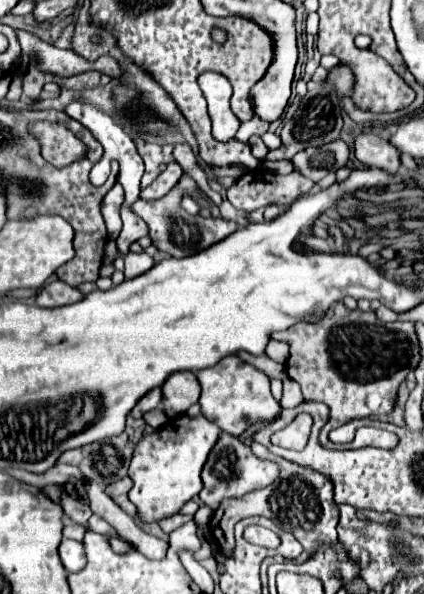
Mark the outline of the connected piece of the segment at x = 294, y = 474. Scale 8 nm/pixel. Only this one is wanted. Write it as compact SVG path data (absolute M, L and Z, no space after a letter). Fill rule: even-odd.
M252 444L252 450L258 458L276 462L280 466L280 476L270 486L264 486L262 490L252 490L252 494L246 494L242 498L226 498L226 502L222 502L220 508L214 512L214 518L212 518L210 526L214 526L214 532L216 532L216 538L218 538L218 544L222 546L223 553L232 556L234 524L240 522L242 518L248 518L248 516L254 516L254 514L270 518L272 522L280 524L280 528L286 528L296 538L300 538L300 544L304 546L304 552L300 556L302 562L308 560L320 544L324 544L324 542L334 544L338 540L338 536L336 536L338 506L336 506L332 494L306 494L306 486L332 486L332 482L328 478L324 478L322 474L318 474L318 472L300 468L294 462L288 462L284 458L274 456L262 444Z

